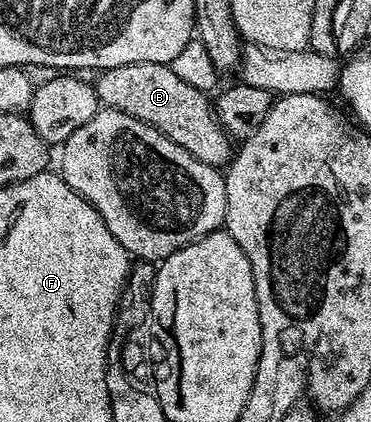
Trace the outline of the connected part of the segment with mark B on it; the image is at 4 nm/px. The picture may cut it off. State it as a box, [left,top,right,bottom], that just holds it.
[93,61,233,167]

